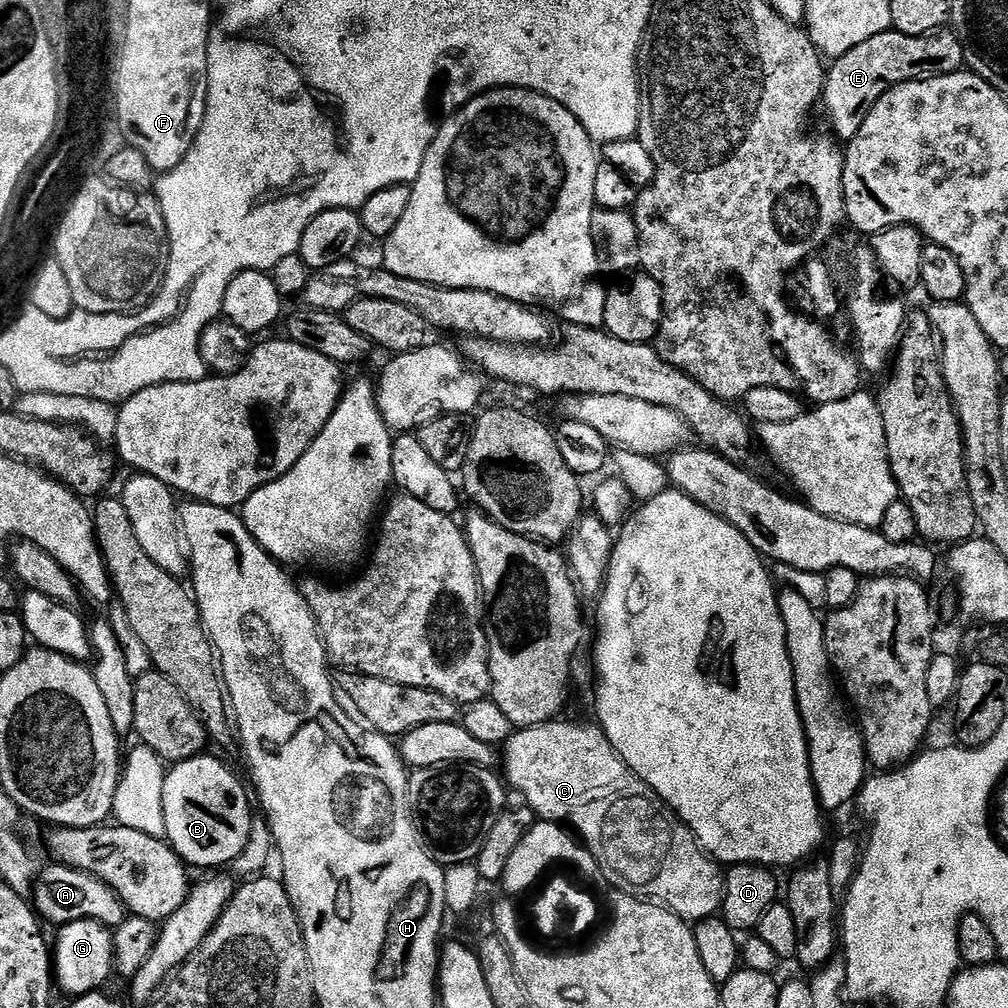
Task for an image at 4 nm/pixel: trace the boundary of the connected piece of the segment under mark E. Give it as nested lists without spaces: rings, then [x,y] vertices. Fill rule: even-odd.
[[[895,30],[874,34],[849,53],[831,61],[824,77],[822,108],[828,111],[828,120],[837,132],[835,135],[847,142],[862,130],[862,122],[866,114],[874,110],[878,98],[894,86],[958,72],[965,64],[965,41],[952,30],[937,30],[926,36],[911,36]]]

